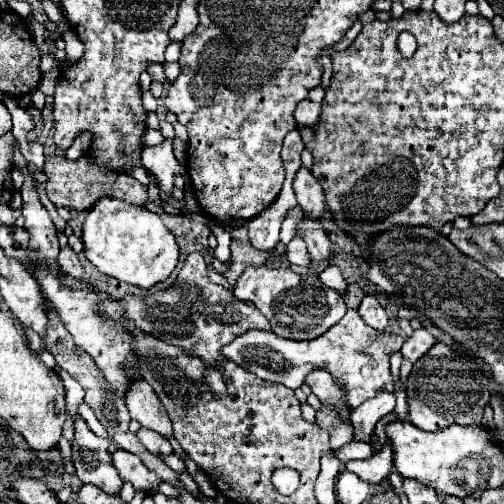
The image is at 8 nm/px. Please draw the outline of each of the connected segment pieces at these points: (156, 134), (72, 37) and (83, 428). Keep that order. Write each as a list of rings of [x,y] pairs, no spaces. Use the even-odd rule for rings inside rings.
[[[147,128],[142,136],[142,140],[145,146],[156,146],[161,144],[164,138],[160,130]]]
[[[65,32],[63,34],[65,40],[65,52],[67,52],[67,60],[69,62],[77,62],[83,56],[83,42],[77,38],[75,32]]]
[[[75,416],[75,436],[71,440],[73,466],[83,484],[93,484],[105,494],[117,496],[121,492],[123,480],[119,478],[115,466],[111,464],[113,444],[109,438],[99,438],[89,430],[87,422]]]

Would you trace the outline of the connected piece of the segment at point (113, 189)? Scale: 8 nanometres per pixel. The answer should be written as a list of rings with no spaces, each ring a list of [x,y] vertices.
[[[51,156],[45,160],[45,172],[47,172],[47,196],[57,208],[65,210],[91,210],[93,204],[105,196],[125,200],[135,206],[147,204],[147,190],[129,176],[111,174],[95,164],[89,164],[89,156],[81,156],[77,160],[67,160],[65,156]]]

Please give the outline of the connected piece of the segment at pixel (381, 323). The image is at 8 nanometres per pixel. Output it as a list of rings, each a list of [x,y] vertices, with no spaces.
[[[367,294],[365,298],[363,298],[363,302],[361,302],[361,306],[359,306],[359,316],[363,318],[363,322],[365,324],[369,324],[371,328],[375,328],[375,330],[385,330],[387,326],[389,326],[389,318],[387,318],[387,312],[385,312],[385,308],[377,302],[377,298],[375,296],[371,296],[371,294]]]

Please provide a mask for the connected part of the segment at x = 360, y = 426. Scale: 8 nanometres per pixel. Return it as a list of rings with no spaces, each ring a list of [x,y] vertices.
[[[381,392],[381,396],[367,400],[359,408],[351,412],[351,422],[355,426],[353,440],[357,442],[371,442],[375,436],[375,424],[389,412],[395,410],[395,396],[393,392]]]

